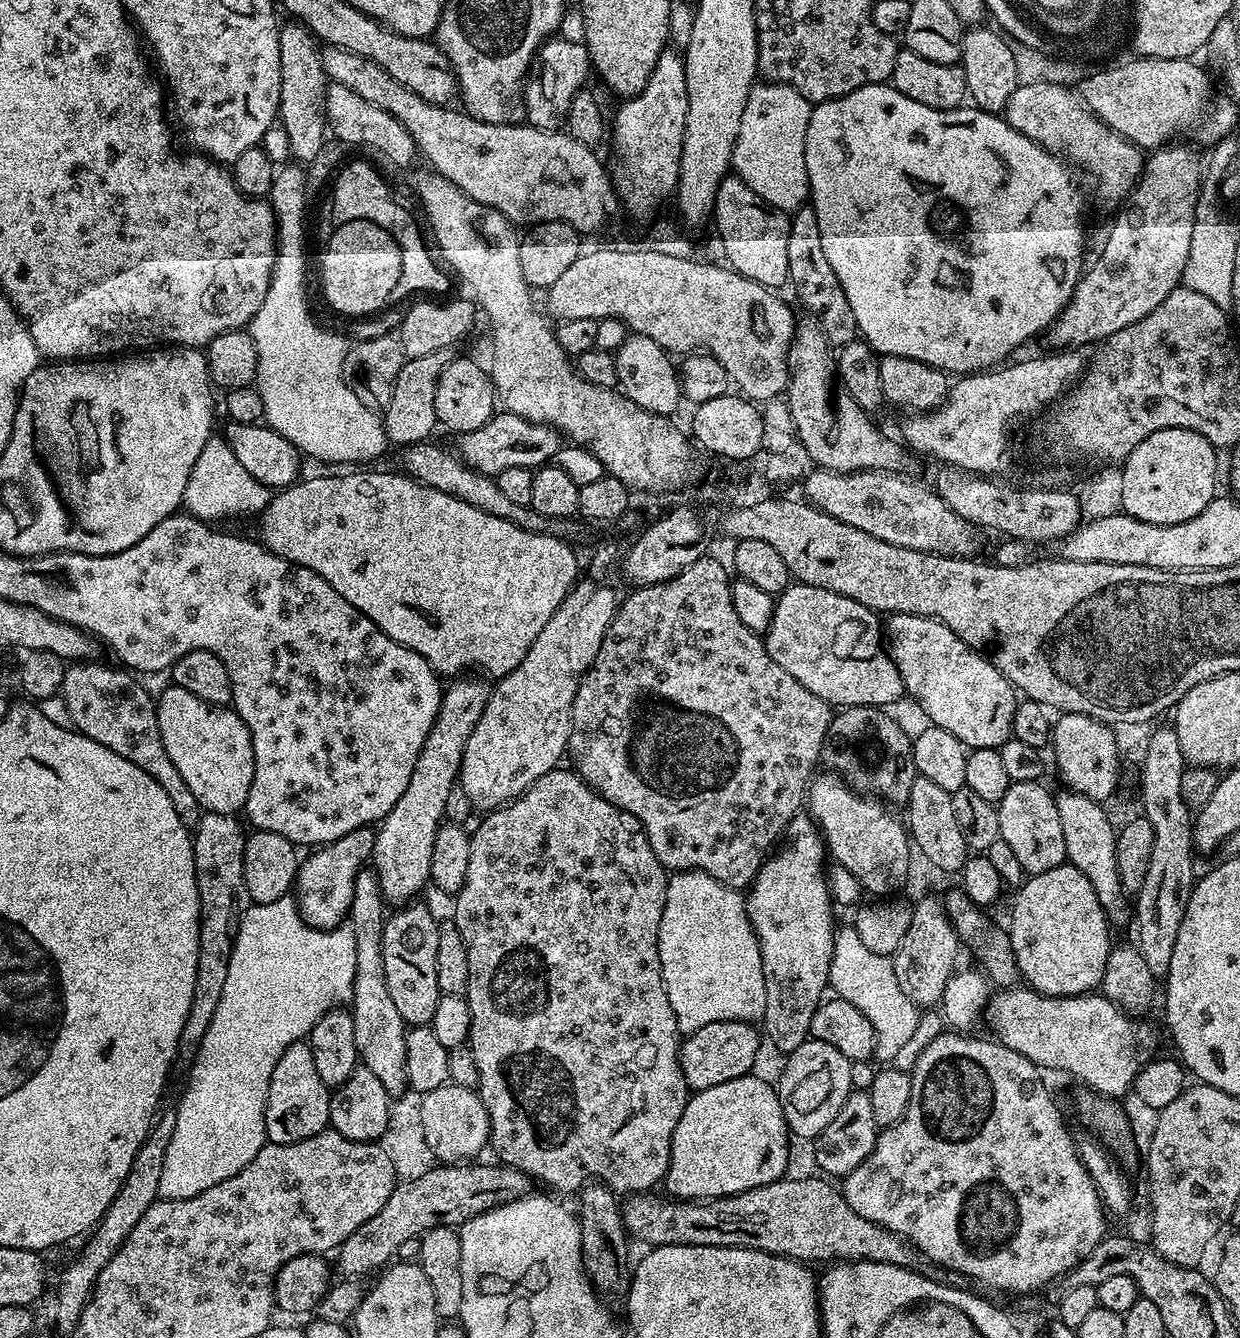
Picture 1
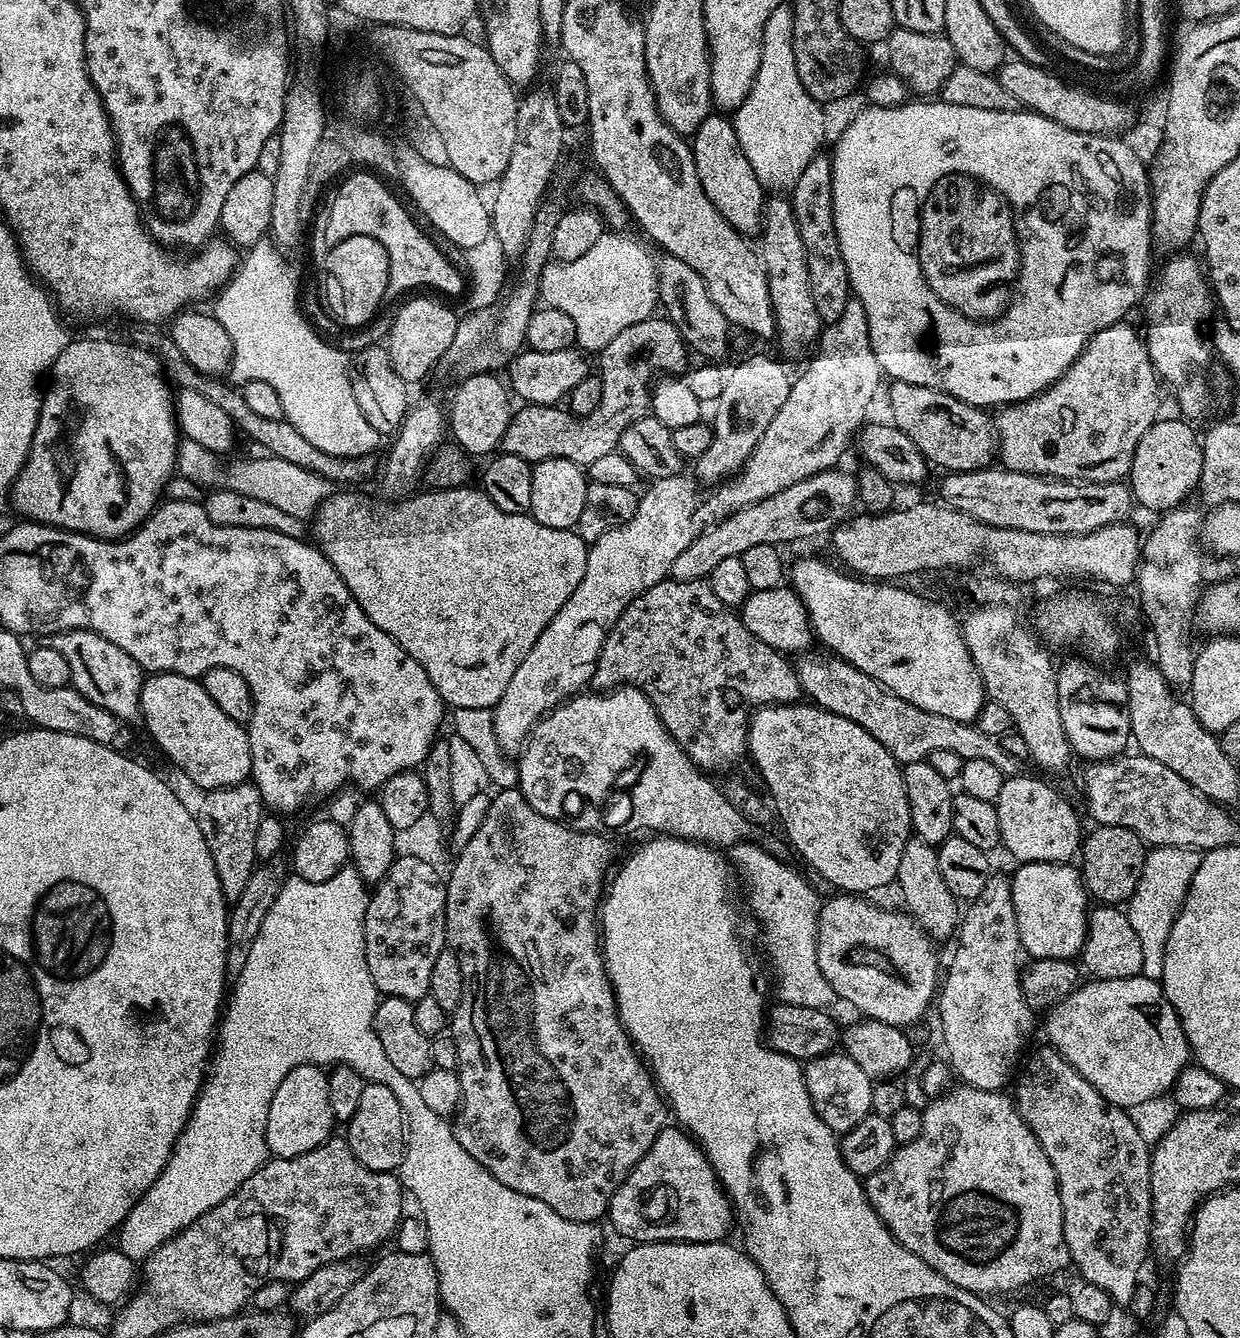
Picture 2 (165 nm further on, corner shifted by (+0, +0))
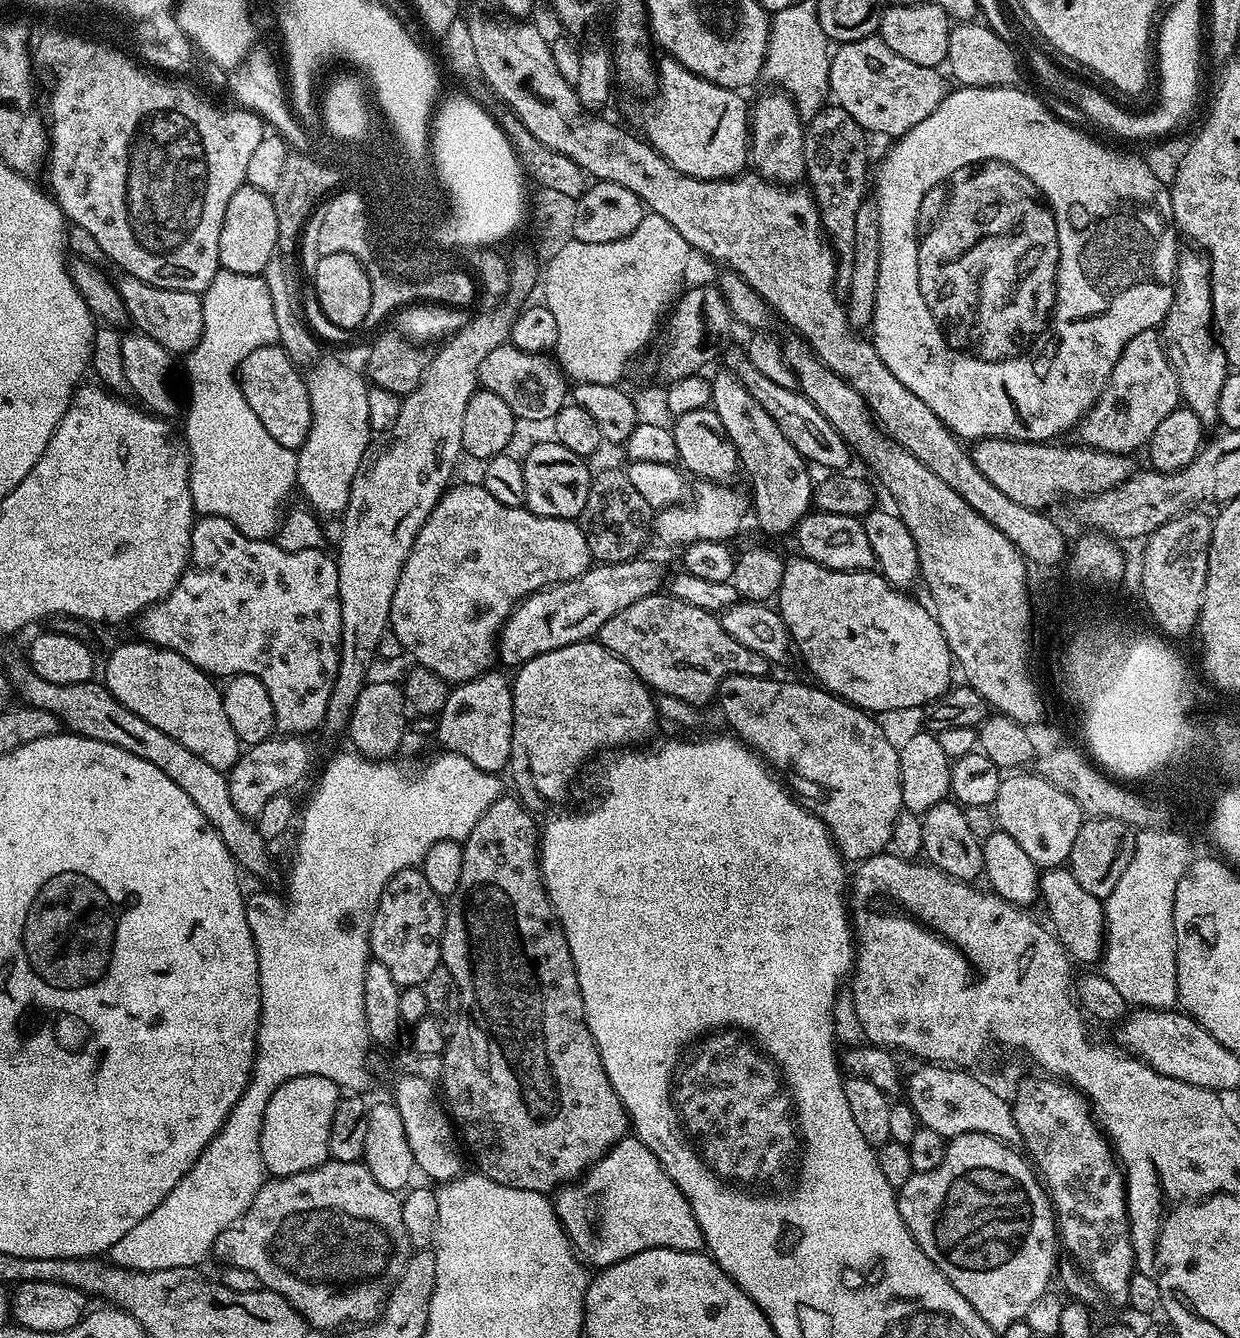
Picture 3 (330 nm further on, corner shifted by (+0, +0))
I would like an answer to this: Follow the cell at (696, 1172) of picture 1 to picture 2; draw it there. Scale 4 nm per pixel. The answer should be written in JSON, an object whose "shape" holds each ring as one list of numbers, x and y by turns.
{"shape":[[665,1126,658,1134,658,1138,654,1142,654,1146,650,1150,646,1150,644,1155,633,1168,628,1172,628,1176,616,1187,616,1193,612,1195,612,1201,608,1203,606,1213,607,1219,612,1219,612,1224,625,1236,626,1239,632,1240,636,1244,660,1244,664,1240,671,1240,682,1244,718,1244,725,1239,724,1236,731,1230,732,1224,734,1228,734,1209,729,1201,728,1193,724,1191,723,1184,716,1176,716,1172,712,1169,712,1163,706,1158,705,1154,699,1148,699,1145,679,1126]]}

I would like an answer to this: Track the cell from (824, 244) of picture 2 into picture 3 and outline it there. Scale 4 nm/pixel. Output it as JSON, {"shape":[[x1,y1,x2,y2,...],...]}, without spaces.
{"shape":[[825,106,815,112,807,121,804,130,804,175,807,187,816,199,816,209,820,215,820,225,828,237,832,250,838,261,838,272,847,278,852,272,854,262,854,222,858,218,858,210,866,203,864,187,870,184,870,168,868,172,868,140,865,130,846,114,846,110,839,106]]}

